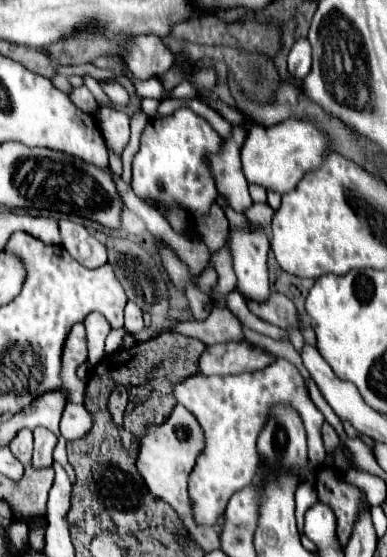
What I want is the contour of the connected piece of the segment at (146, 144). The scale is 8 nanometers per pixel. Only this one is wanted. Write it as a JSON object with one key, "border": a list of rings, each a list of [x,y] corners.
{"border":[[[179,108],[169,116],[149,120],[141,134],[141,148],[133,158],[133,178],[131,178],[133,192],[151,208],[155,208],[155,204],[169,204],[173,208],[187,210],[195,216],[209,214],[211,204],[217,198],[217,184],[209,166],[209,156],[219,154],[223,150],[221,140],[223,138],[213,130],[213,126],[203,116],[195,114],[189,108]]]}

